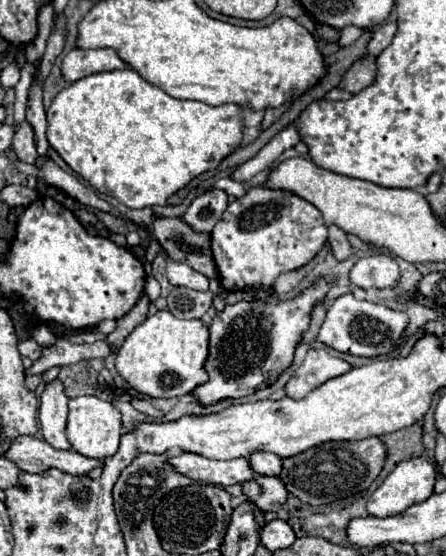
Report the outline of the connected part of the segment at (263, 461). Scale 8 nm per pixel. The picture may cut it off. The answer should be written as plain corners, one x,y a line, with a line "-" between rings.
256,452
256,454
250,456
250,464
252,464
252,470
256,474
278,476
280,474
282,458
276,456
276,454
270,454
270,452

